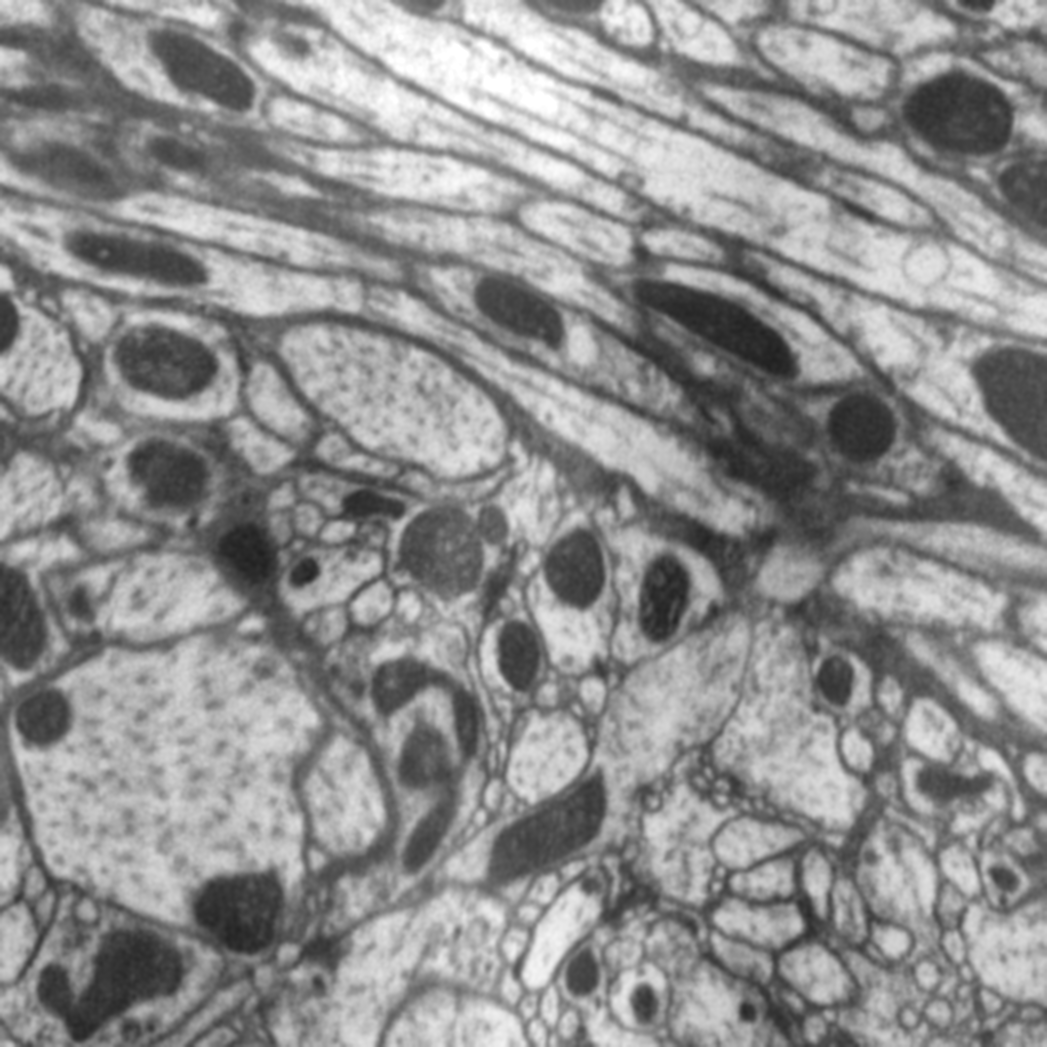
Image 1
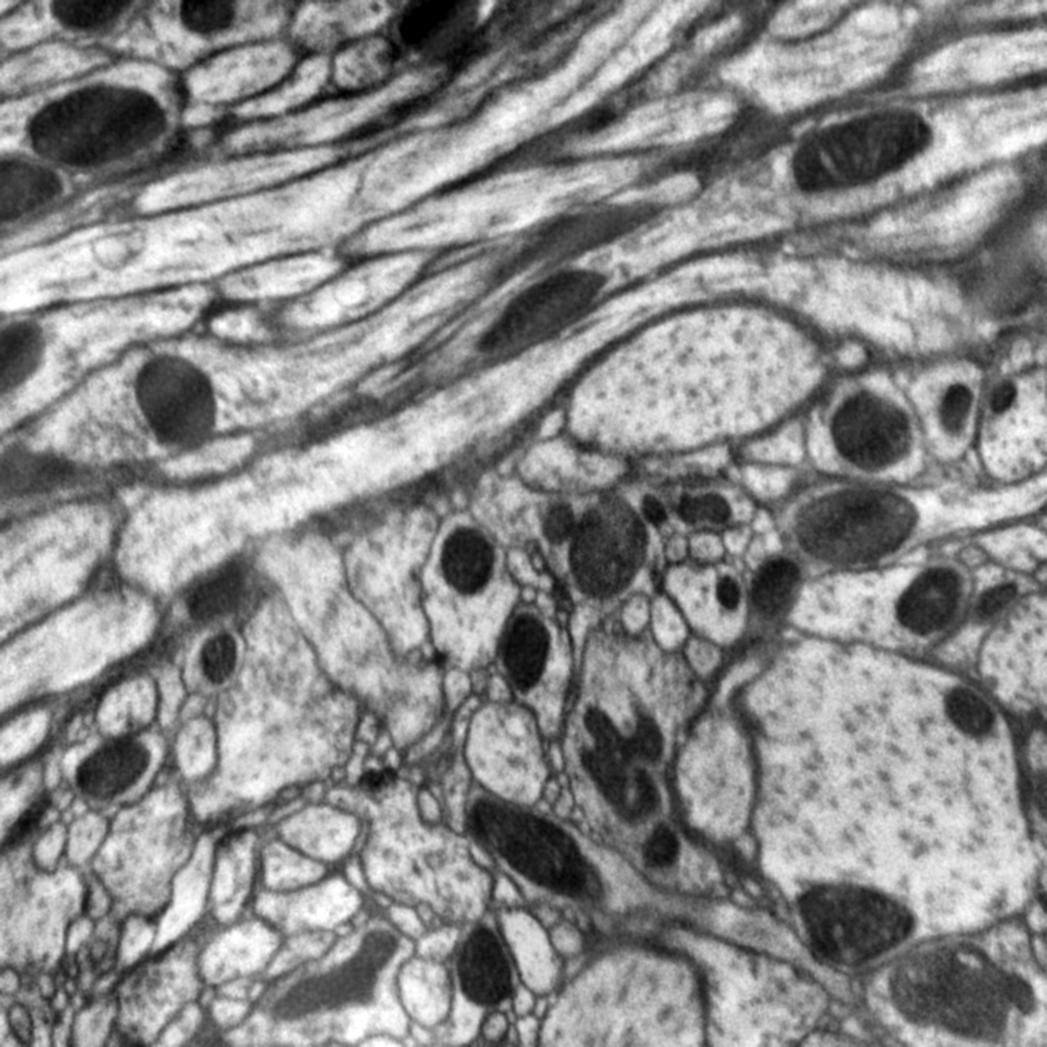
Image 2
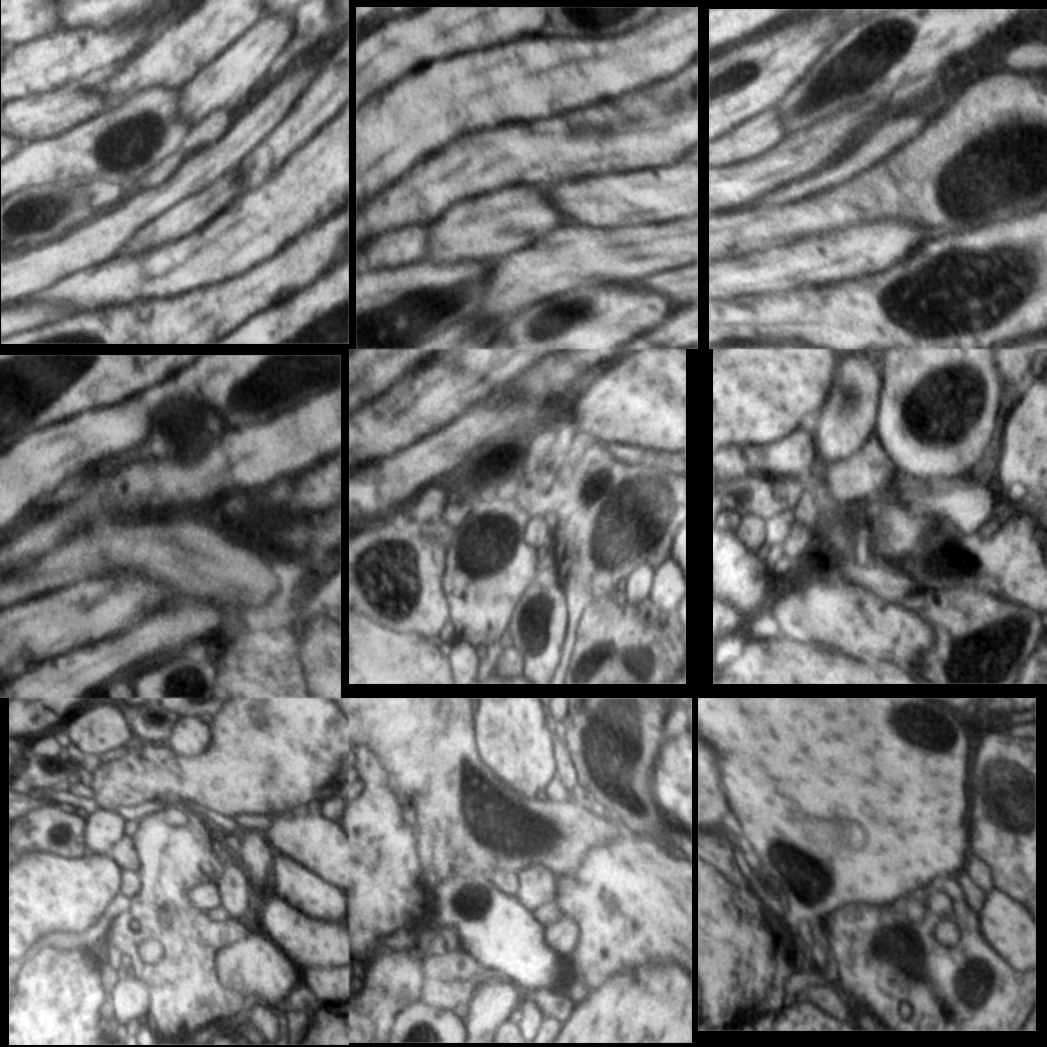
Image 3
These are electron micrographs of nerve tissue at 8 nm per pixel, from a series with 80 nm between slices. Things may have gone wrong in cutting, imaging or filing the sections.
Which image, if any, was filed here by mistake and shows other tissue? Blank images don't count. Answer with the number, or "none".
none

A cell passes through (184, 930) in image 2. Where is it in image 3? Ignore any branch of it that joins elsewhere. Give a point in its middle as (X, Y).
(234, 887)

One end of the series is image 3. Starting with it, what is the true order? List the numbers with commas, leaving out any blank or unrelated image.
3, 1, 2

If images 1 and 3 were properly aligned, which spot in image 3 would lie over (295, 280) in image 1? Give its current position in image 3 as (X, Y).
(805, 298)

